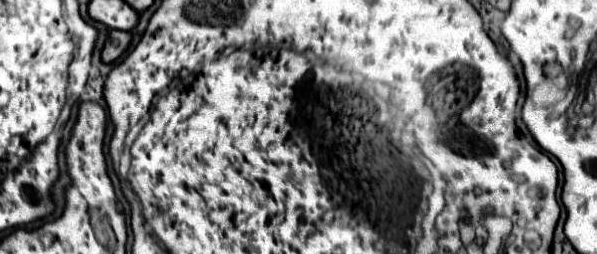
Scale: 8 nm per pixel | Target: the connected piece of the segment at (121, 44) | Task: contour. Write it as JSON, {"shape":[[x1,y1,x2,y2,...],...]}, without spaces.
{"shape":[[110,30,108,32,108,40,102,48,102,60,106,64,112,64,130,44,130,34,122,32,122,30]]}

